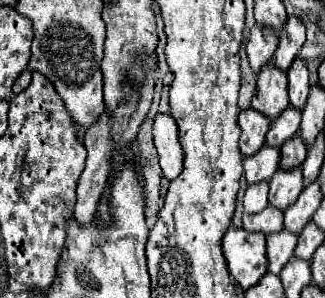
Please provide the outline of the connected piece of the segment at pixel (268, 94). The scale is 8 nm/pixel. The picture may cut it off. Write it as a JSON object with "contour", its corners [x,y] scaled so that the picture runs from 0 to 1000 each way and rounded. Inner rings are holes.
{"contour":[[[828,205],[797,238],[778,366],[803,372],[828,399],[846,399],[871,366],[883,366],[883,352],[889,352],[883,245],[846,232],[846,218]]]}

